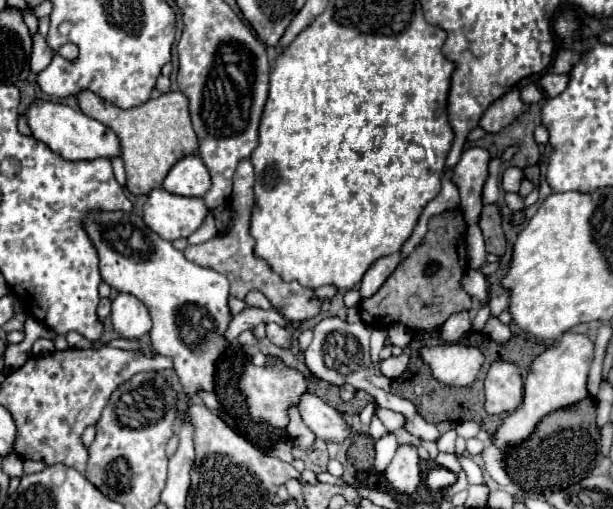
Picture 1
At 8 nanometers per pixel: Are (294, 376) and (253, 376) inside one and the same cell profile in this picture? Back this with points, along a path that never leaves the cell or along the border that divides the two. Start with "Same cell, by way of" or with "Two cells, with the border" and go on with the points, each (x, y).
Same cell, by way of (274, 380)

